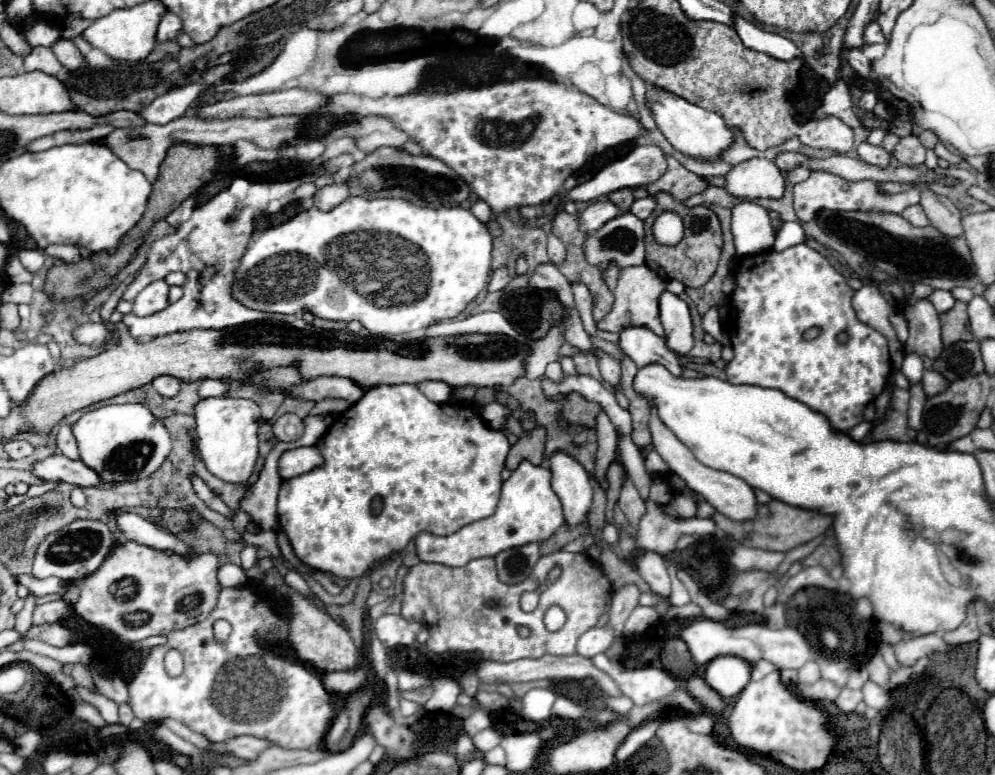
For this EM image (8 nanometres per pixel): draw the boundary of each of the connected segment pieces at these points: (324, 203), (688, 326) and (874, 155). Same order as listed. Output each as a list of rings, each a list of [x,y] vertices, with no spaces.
[[[330,185],[330,187],[322,187],[320,191],[316,191],[314,207],[328,211],[344,203],[346,199],[348,199],[348,185]]]
[[[664,291],[658,303],[660,303],[660,319],[666,331],[666,345],[674,353],[686,355],[694,345],[692,319],[686,301],[670,291]]]
[[[862,143],[858,147],[858,157],[868,163],[868,165],[876,165],[880,169],[888,169],[890,167],[890,153],[884,151],[882,147],[870,145],[870,143]]]

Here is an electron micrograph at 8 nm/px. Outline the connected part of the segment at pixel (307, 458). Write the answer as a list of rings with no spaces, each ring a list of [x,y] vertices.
[[[298,447],[298,449],[290,449],[280,457],[278,463],[278,473],[284,481],[304,475],[308,471],[312,471],[314,467],[322,465],[322,455],[316,447]]]

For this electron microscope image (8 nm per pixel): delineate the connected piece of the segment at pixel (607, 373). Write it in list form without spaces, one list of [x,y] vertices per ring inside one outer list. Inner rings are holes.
[[[598,351],[596,357],[598,357],[598,365],[600,365],[600,371],[602,371],[604,381],[610,383],[610,385],[614,385],[618,389],[618,381],[620,381],[620,361],[614,359],[614,357],[610,357],[604,351]]]

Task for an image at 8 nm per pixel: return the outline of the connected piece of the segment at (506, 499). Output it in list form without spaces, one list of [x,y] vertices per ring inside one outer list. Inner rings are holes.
[[[522,461],[518,469],[512,471],[510,479],[502,485],[500,503],[492,517],[474,521],[454,535],[436,537],[430,533],[420,533],[416,537],[416,553],[420,561],[440,563],[446,567],[462,567],[472,559],[496,557],[500,551],[520,547],[526,543],[540,543],[562,525],[562,503],[550,487],[550,469],[536,467],[528,461]],[[512,531],[512,533],[508,533]]]

